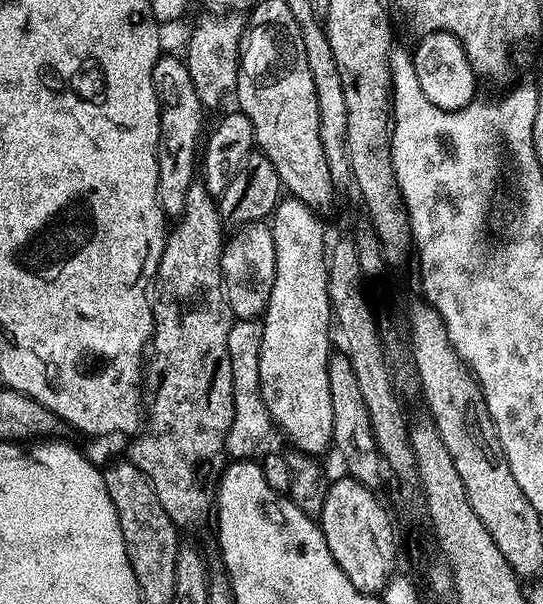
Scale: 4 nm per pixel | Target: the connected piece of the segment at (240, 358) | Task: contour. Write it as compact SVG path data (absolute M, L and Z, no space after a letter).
M259 319L236 320L230 330L230 378L232 379L232 393L234 394L234 418L230 422L230 430L226 434L224 451L233 461L250 460L256 451L268 440L268 435L274 432L272 415L266 410L266 402L260 393L260 355L262 354L263 323Z

